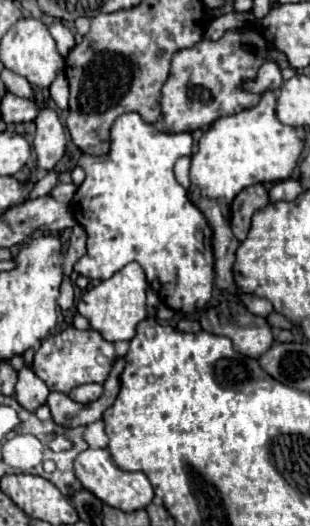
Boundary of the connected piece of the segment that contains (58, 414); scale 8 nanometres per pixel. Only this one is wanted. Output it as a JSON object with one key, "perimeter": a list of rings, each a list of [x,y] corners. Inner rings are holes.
{"perimeter":[[[120,358],[114,366],[112,366],[112,372],[104,384],[104,394],[96,400],[96,402],[90,402],[90,404],[78,404],[74,400],[70,400],[66,394],[60,394],[60,392],[52,392],[48,396],[48,406],[50,406],[50,412],[52,412],[52,420],[58,424],[58,426],[64,426],[64,428],[76,428],[76,426],[86,426],[86,424],[92,424],[96,420],[102,418],[104,410],[110,408],[118,396],[118,390],[120,390],[120,384],[118,384],[118,378],[120,378],[120,372],[124,368],[124,360]]]}

